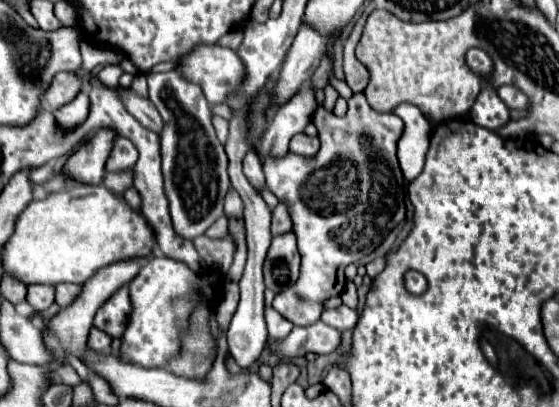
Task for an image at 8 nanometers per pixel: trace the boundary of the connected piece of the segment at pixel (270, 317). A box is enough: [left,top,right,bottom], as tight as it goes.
[265,308,293,338]

